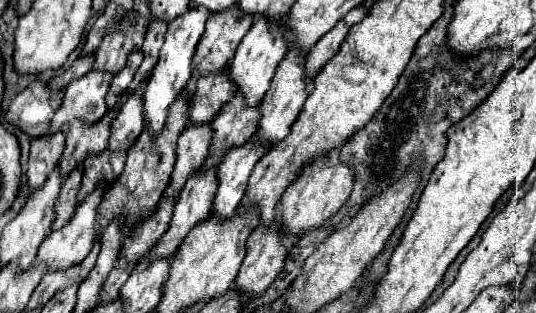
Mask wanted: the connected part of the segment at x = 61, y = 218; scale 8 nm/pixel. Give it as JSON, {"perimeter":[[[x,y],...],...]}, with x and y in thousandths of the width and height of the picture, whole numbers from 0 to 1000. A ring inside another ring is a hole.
{"perimeter":[[[142,540],[134,546],[134,559],[123,572],[123,585],[116,591],[112,604],[112,623],[104,636],[104,655],[101,655],[101,706],[97,706],[97,725],[93,738],[104,738],[112,732],[142,674],[142,617],[149,604],[149,585],[153,585],[153,546]]]}

